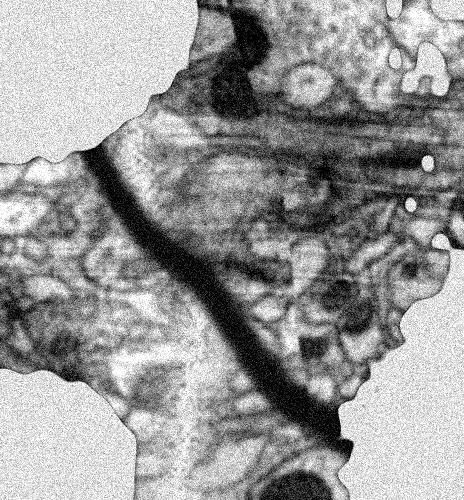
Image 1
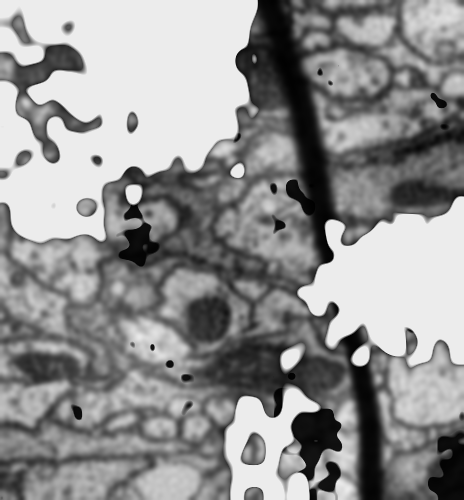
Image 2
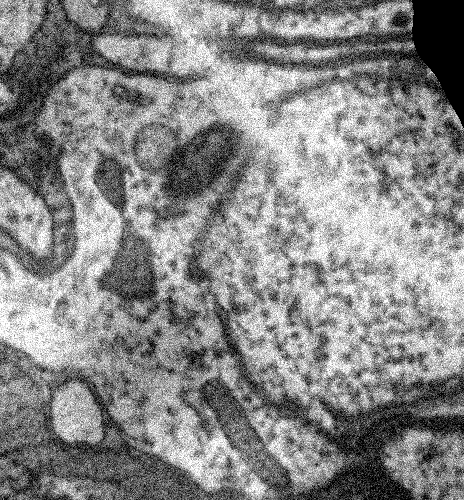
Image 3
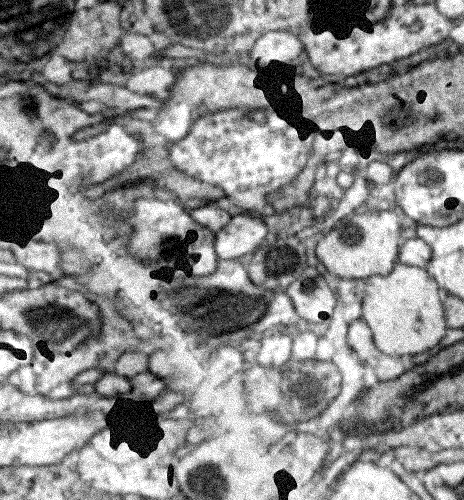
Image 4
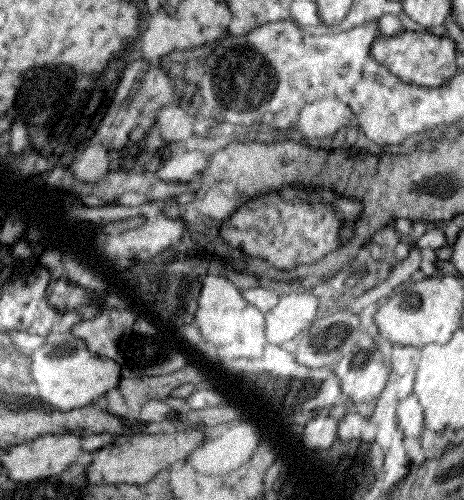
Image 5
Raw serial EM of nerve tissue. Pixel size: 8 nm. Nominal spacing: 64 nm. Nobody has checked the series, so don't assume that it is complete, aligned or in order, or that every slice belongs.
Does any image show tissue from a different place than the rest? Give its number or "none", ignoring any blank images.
3

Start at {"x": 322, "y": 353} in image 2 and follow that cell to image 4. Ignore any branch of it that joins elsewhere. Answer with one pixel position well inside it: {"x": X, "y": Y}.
{"x": 226, "y": 306}

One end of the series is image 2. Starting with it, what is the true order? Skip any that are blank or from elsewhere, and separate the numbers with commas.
2, 4, 5, 1

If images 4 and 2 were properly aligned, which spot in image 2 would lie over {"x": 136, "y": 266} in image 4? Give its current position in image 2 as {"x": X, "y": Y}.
{"x": 177, "y": 333}

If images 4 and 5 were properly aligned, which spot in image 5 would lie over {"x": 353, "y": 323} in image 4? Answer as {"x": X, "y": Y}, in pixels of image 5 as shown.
{"x": 402, "y": 399}

